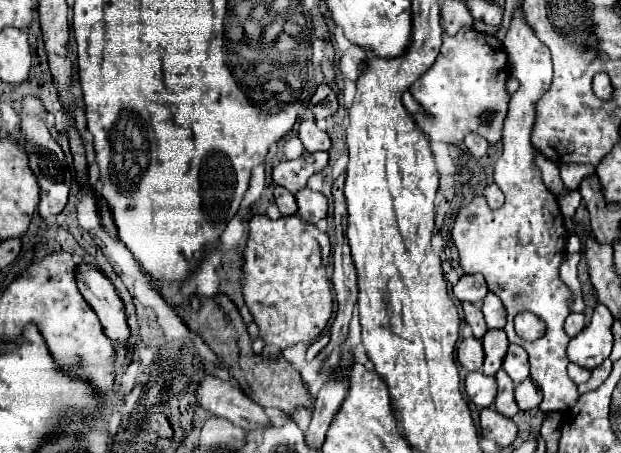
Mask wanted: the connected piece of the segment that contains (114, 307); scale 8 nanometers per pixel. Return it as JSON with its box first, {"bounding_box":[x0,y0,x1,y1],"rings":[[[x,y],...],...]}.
{"bounding_box":[77,264,131,346],"rings":[[[79,264],[77,266],[77,284],[95,314],[103,324],[103,332],[109,340],[127,346],[131,340],[131,330],[125,320],[125,306],[113,284],[93,266]]]}

